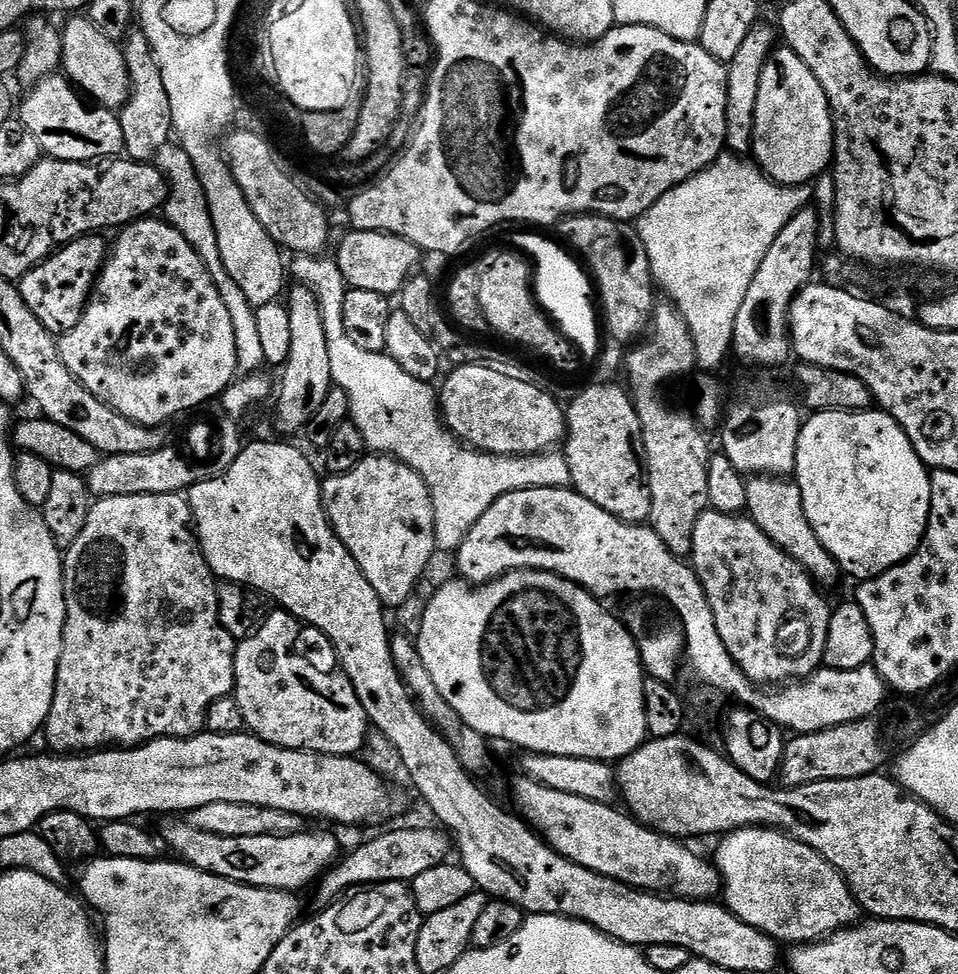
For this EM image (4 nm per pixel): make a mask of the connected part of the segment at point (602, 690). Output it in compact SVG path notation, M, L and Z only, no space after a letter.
M538 570L508 572L489 584L479 586L469 586L453 578L440 587L434 598L430 598L426 614L422 618L422 630L419 636L415 637L416 649L422 654L422 662L426 662L426 670L430 670L430 678L434 678L434 686L438 686L442 698L446 698L446 702L450 702L450 706L458 710L463 720L483 736L493 741L505 740L508 744L517 744L518 747L524 748L520 750L545 752L548 756L573 756L619 762L637 752L649 739L646 706L642 698L646 673L643 664L640 663L640 651L636 649L632 635L617 617L615 620L600 604L603 603L585 588L580 588L566 578L555 576L552 572Z

